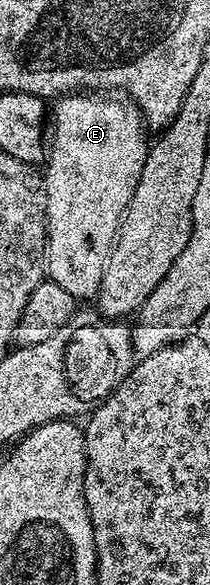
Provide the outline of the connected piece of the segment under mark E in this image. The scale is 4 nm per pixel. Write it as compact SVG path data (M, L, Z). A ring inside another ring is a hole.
M65 93L56 100L57 103L51 107L51 127L53 123L53 148L48 148L47 162L44 164L45 175L43 171L43 206L45 209L45 265L47 275L52 282L63 285L67 293L71 293L74 300L81 299L92 300L97 294L99 285L103 281L103 269L109 260L109 251L113 247L113 240L117 238L117 229L121 225L121 216L124 215L131 197L135 193L135 185L139 185L139 177L143 173L143 165L147 154L147 142L145 143L145 134L147 128L141 118L141 113L137 109L136 103L121 99L109 99L105 93L81 93L85 95L69 95Z

